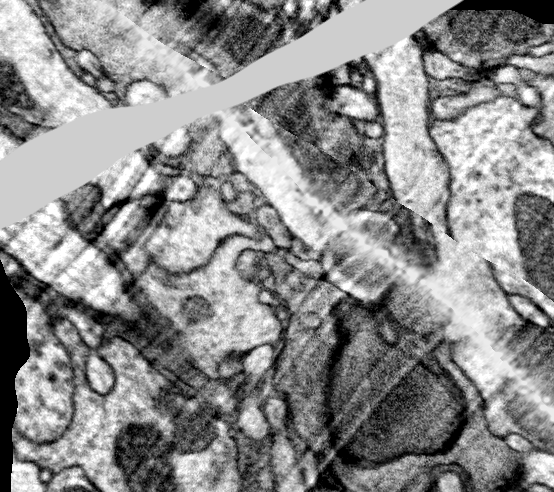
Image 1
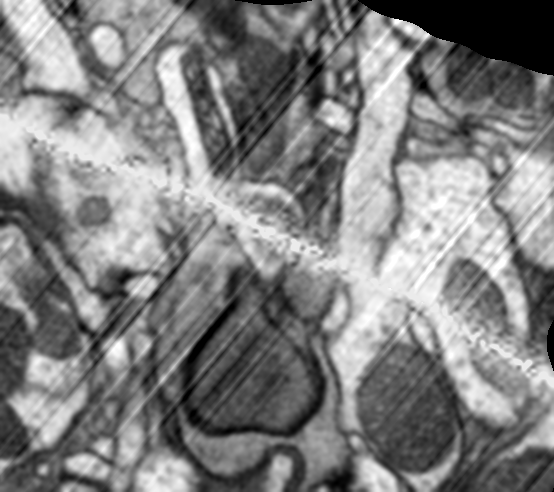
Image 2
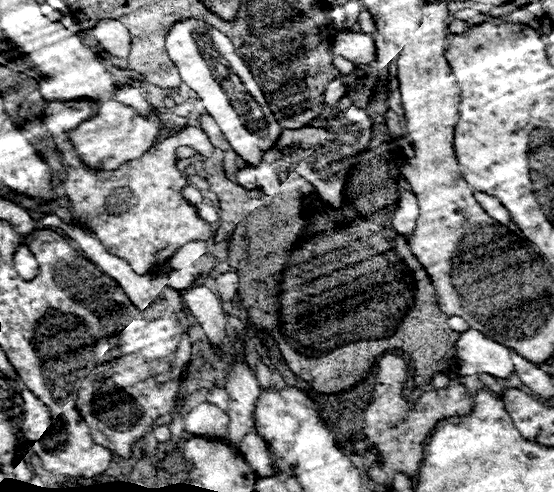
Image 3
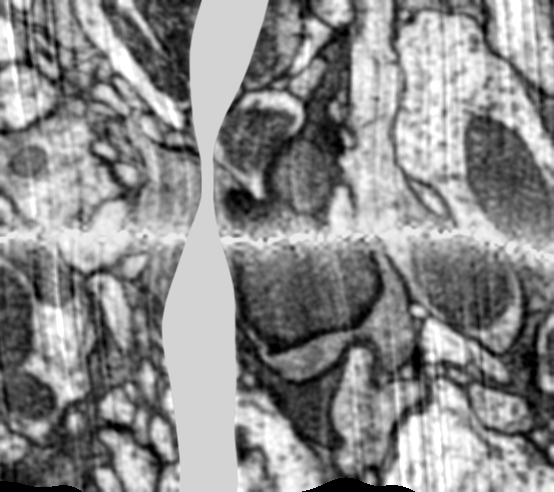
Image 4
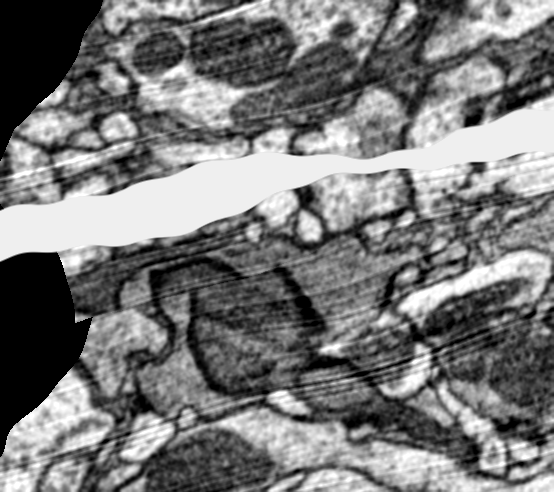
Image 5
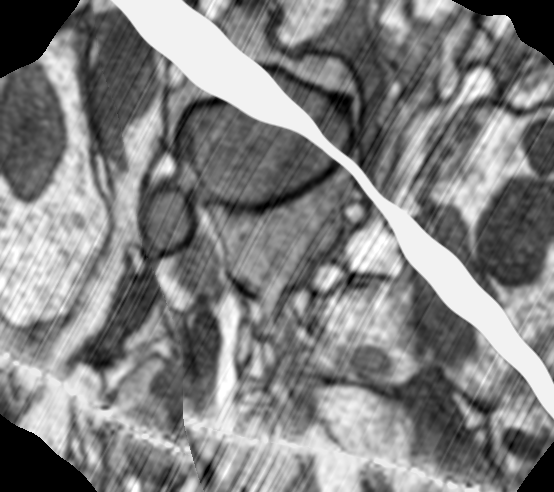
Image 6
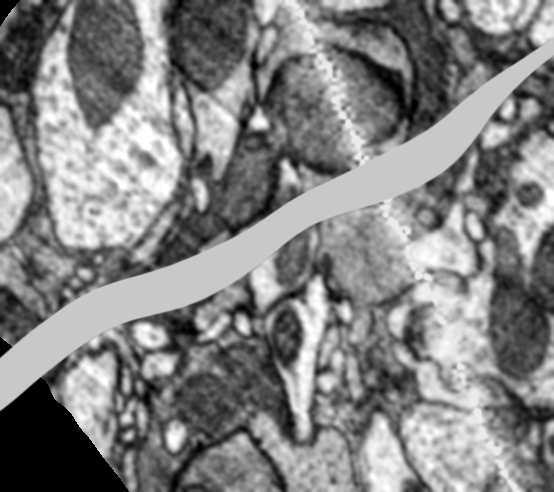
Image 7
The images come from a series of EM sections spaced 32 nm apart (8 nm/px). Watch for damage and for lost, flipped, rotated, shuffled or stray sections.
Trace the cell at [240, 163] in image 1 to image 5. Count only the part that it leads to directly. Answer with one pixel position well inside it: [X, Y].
[522, 276]

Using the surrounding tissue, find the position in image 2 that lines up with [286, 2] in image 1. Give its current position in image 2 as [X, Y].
[308, 41]

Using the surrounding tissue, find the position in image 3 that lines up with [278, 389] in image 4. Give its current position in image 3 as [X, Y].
[309, 398]

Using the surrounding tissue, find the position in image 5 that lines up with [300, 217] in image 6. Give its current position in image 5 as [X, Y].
[304, 265]

